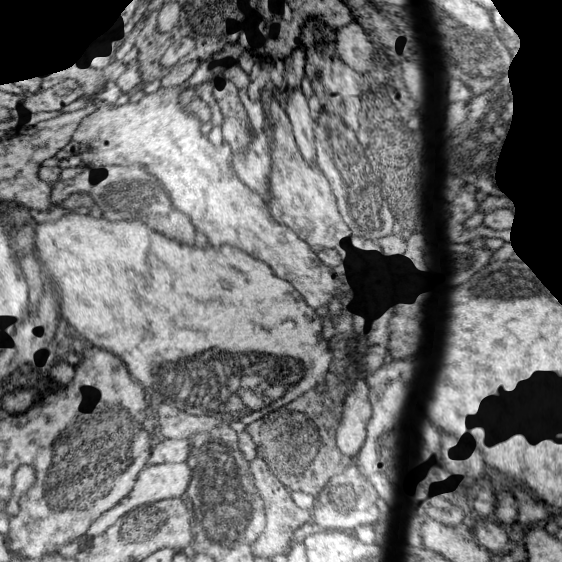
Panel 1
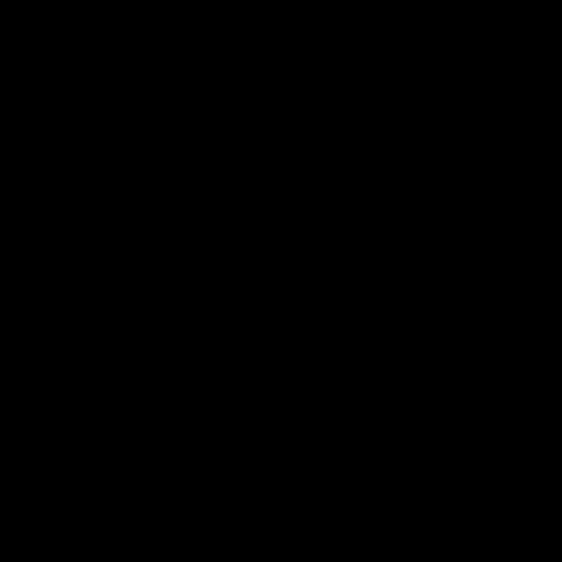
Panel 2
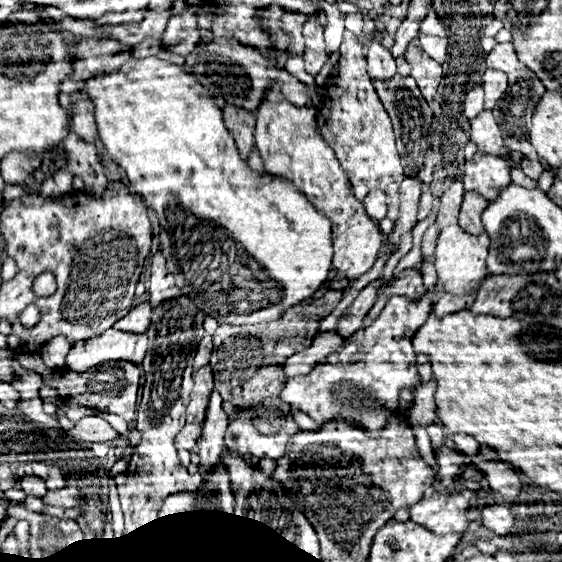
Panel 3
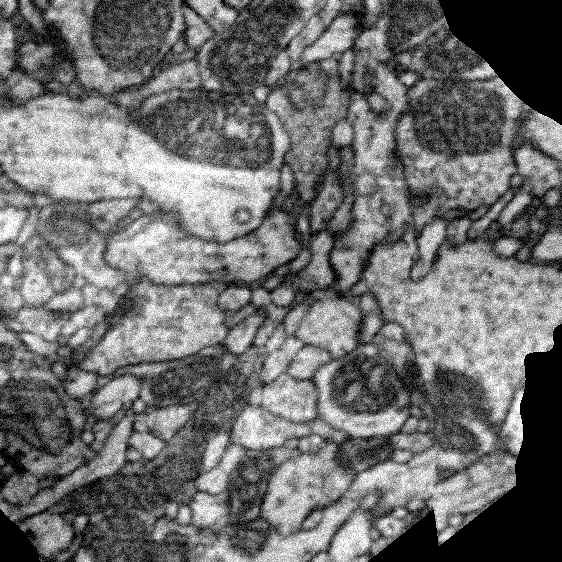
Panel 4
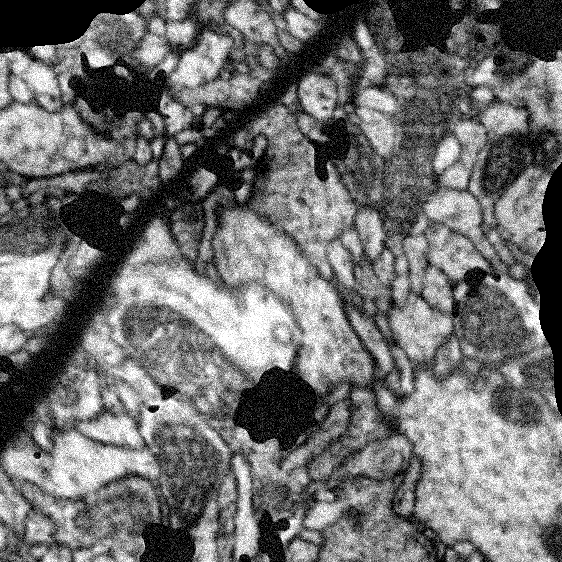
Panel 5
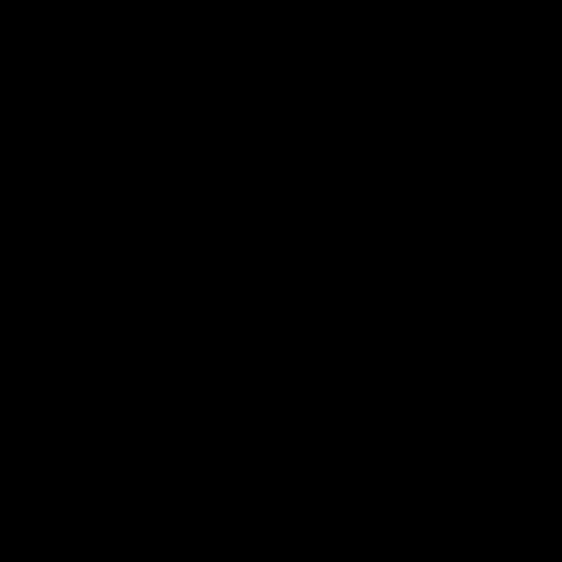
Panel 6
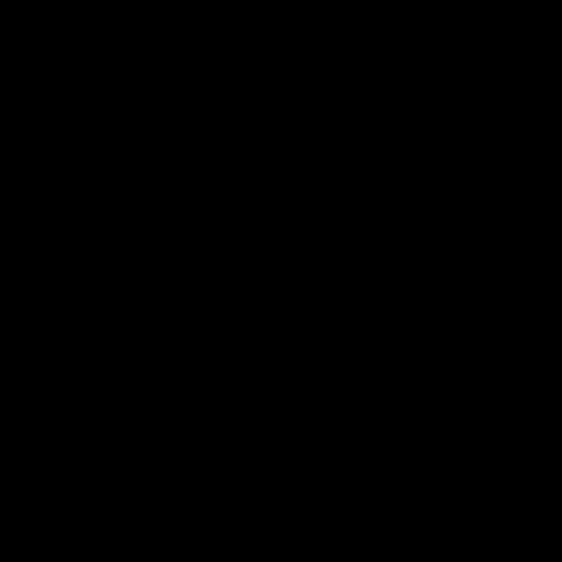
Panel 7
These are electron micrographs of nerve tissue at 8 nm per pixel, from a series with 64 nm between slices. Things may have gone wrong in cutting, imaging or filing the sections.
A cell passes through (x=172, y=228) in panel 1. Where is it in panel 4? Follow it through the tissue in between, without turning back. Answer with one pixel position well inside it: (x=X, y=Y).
(x=105, y=214)

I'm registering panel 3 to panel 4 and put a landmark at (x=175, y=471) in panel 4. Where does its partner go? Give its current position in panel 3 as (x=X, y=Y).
(x=463, y=53)

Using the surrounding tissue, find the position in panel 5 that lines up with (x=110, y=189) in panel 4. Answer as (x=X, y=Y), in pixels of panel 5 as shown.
(x=170, y=241)

